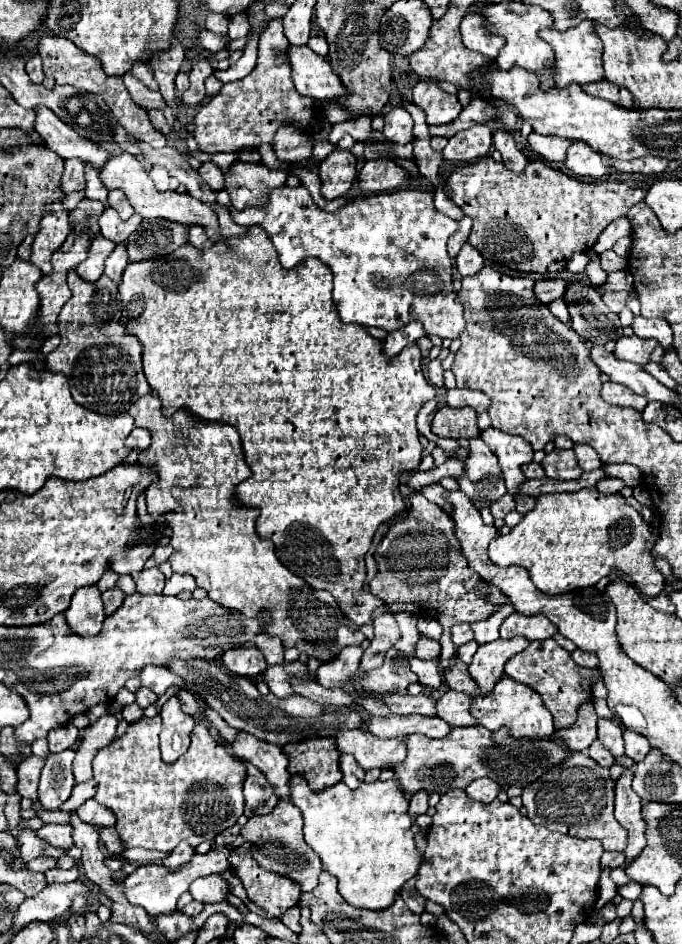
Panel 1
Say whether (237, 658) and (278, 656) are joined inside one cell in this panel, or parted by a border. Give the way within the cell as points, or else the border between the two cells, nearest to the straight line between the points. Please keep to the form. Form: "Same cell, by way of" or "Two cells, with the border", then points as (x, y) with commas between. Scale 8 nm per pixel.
Two cells, with the border (241, 647), (257, 647), (264, 654), (265, 660), (267, 661), (267, 666)

